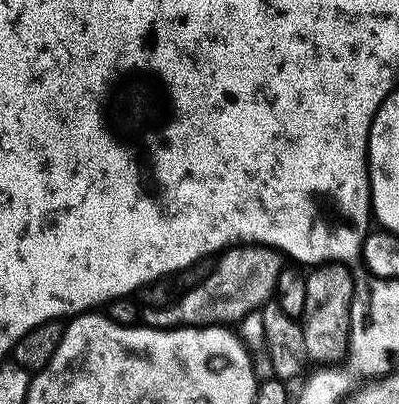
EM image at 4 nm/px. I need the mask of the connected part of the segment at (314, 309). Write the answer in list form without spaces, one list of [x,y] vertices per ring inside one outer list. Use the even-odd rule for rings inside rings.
[[[326,263],[310,268],[305,273],[307,283],[307,303],[301,316],[301,347],[306,358],[309,357],[321,367],[333,367],[344,362],[349,351],[349,305],[353,302],[353,269],[345,263]]]

